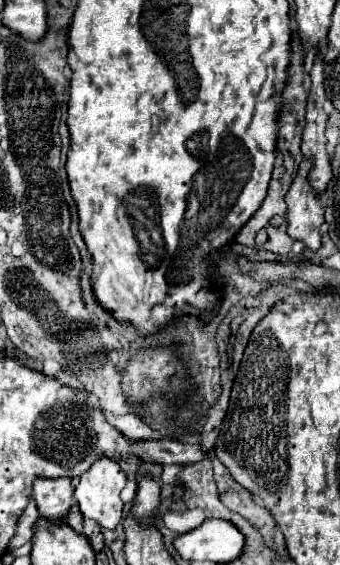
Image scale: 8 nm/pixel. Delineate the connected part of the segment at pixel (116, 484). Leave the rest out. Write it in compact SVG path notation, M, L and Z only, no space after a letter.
M100 458L94 462L94 466L84 472L78 480L78 486L74 490L74 498L78 502L78 508L80 512L84 514L84 518L90 518L90 520L96 520L102 528L116 528L120 518L122 518L122 498L120 498L120 492L124 490L126 486L126 472L120 468L120 464L112 458Z

